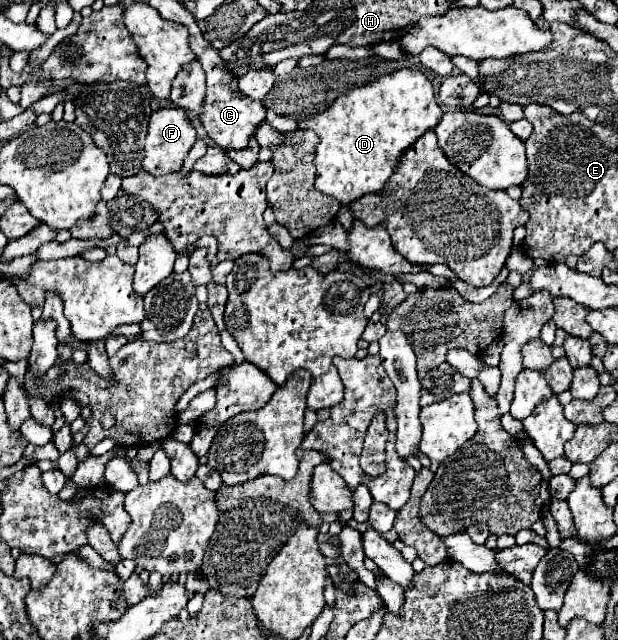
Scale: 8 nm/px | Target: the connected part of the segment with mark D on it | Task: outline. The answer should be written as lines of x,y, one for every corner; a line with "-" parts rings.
402,68
394,74
386,74
366,86
352,88
348,94
340,96
326,112
310,116
300,122
300,128
314,130
320,136
320,144
316,148
316,188
332,198
336,198
342,206
350,206
354,200
364,194
382,192
386,180
398,166
400,156
428,130
432,130
442,120
442,110
436,104
436,96
430,80
420,70

